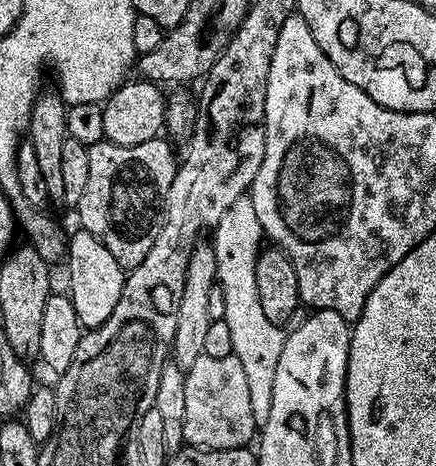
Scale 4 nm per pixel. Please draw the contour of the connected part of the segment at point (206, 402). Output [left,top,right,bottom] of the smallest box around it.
[183,355,259,450]

